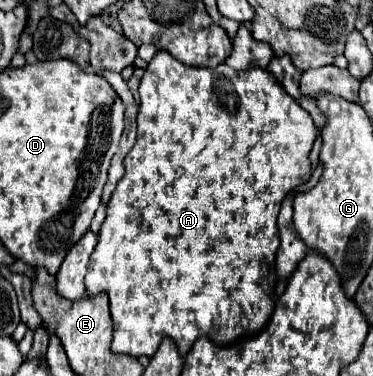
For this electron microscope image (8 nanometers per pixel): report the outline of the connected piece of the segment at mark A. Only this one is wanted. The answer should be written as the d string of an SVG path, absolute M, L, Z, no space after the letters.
M159 51L139 85L139 133L137 143L125 157L125 175L115 187L115 193L107 205L107 217L99 231L99 241L95 251L89 259L89 269L85 275L85 291L87 297L95 297L99 293L107 293L109 297L109 311L113 319L113 342L111 351L114 354L126 354L131 357L153 357L157 351L163 335L171 337L177 345L181 357L193 347L199 337L209 337L215 345L233 345L245 337L243 319L249 321L249 331L259 333L265 323L271 319L275 309L273 293L275 293L275 253L279 247L279 231L277 231L277 213L281 209L281 201L285 195L295 189L297 185L309 181L311 177L311 161L309 153L313 141L317 137L317 127L311 115L299 107L299 103L279 89L279 83L271 77L265 69L249 69L249 71L235 71L229 65L221 63L215 69L207 67L189 67L171 57L167 51Z

